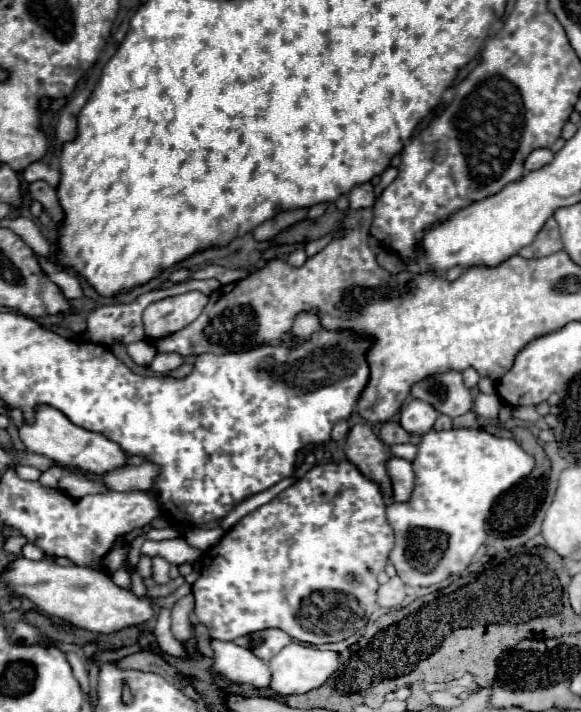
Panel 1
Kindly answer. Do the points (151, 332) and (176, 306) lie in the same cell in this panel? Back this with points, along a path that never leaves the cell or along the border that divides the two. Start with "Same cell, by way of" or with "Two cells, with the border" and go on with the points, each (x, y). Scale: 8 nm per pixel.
Same cell, by way of (176, 315)

